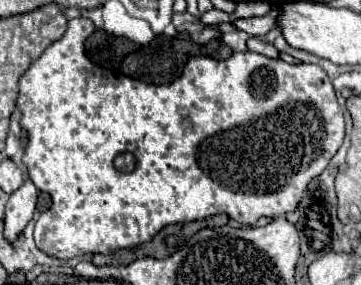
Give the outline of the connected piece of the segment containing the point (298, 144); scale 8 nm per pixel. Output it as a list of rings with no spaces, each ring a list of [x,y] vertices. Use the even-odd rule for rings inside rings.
[[[85,17],[71,19],[65,35],[59,41],[55,41],[51,47],[47,47],[43,51],[43,55],[35,63],[31,63],[31,67],[19,79],[17,107],[21,111],[21,127],[29,133],[23,163],[29,169],[29,177],[35,183],[35,187],[49,193],[51,201],[53,201],[51,207],[45,213],[41,213],[35,223],[35,243],[47,255],[53,255],[57,259],[71,259],[71,257],[79,257],[85,253],[111,253],[117,249],[137,247],[141,243],[151,241],[153,235],[159,229],[163,229],[165,225],[199,221],[199,219],[213,217],[217,213],[225,213],[225,215],[229,215],[229,219],[233,219],[245,227],[255,225],[255,221],[259,217],[285,215],[285,213],[297,209],[299,199],[303,199],[303,191],[307,189],[309,181],[327,169],[329,161],[333,159],[333,155],[339,151],[339,147],[343,143],[343,135],[345,135],[343,111],[337,103],[331,79],[327,77],[327,73],[319,65],[305,65],[305,63],[289,65],[281,59],[269,59],[269,57],[253,53],[253,51],[243,51],[243,53],[233,53],[229,59],[223,59],[223,61],[217,61],[211,57],[193,57],[187,61],[183,73],[173,83],[149,85],[149,83],[125,77],[119,71],[93,65],[85,55],[85,39],[93,31],[95,31],[95,25],[89,19],[85,19]],[[123,151],[131,151],[137,159],[137,167],[129,175],[113,169],[113,159]],[[313,167],[315,167],[315,173],[311,177],[309,169],[313,169]]]

